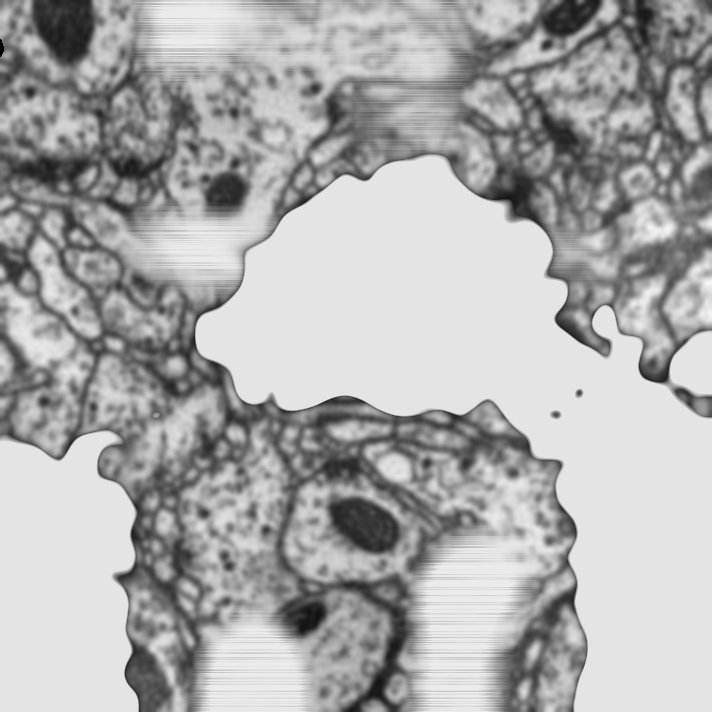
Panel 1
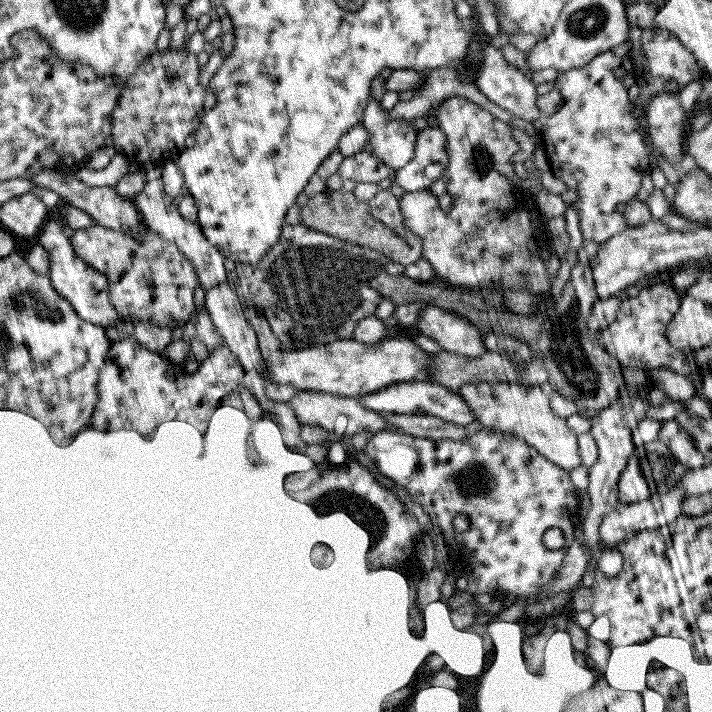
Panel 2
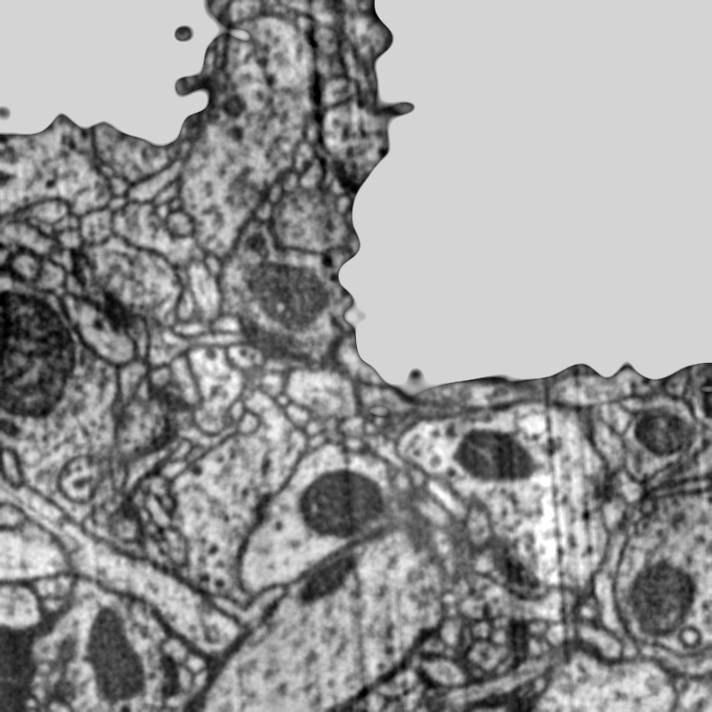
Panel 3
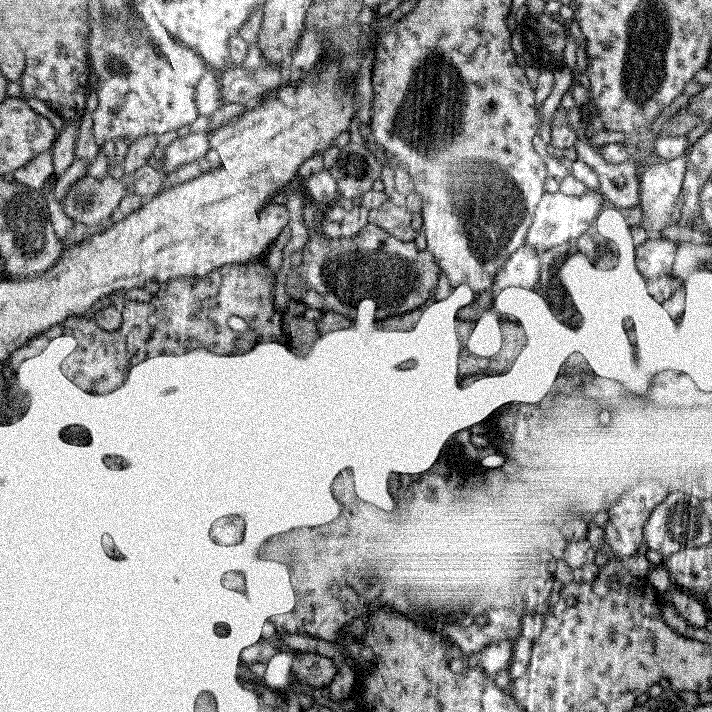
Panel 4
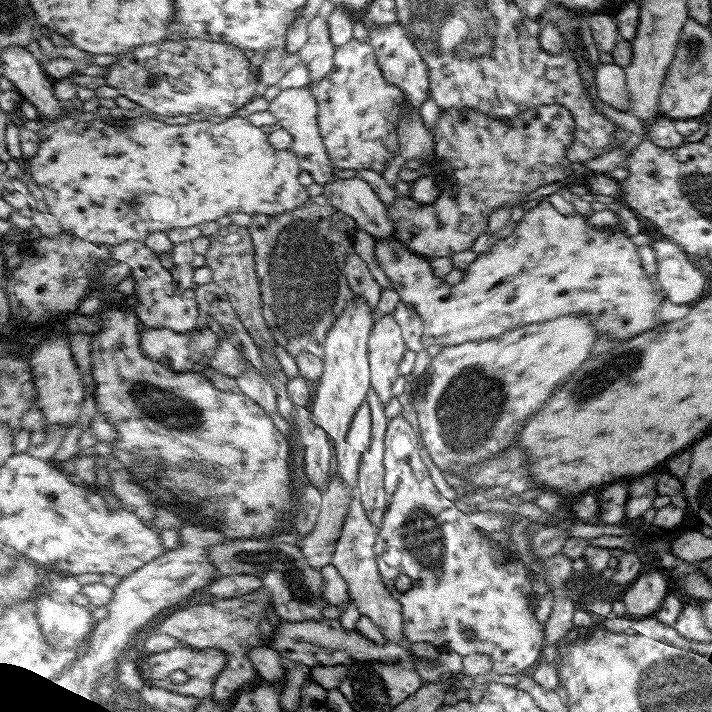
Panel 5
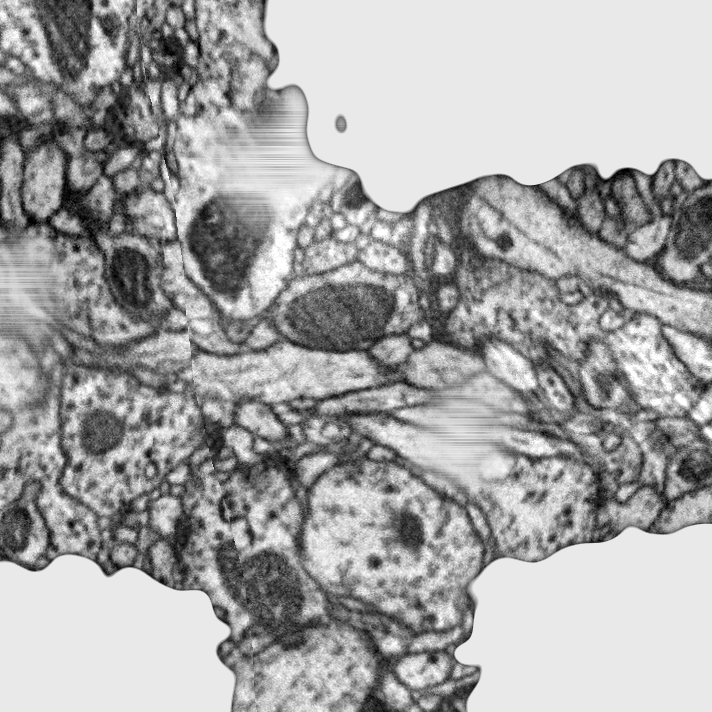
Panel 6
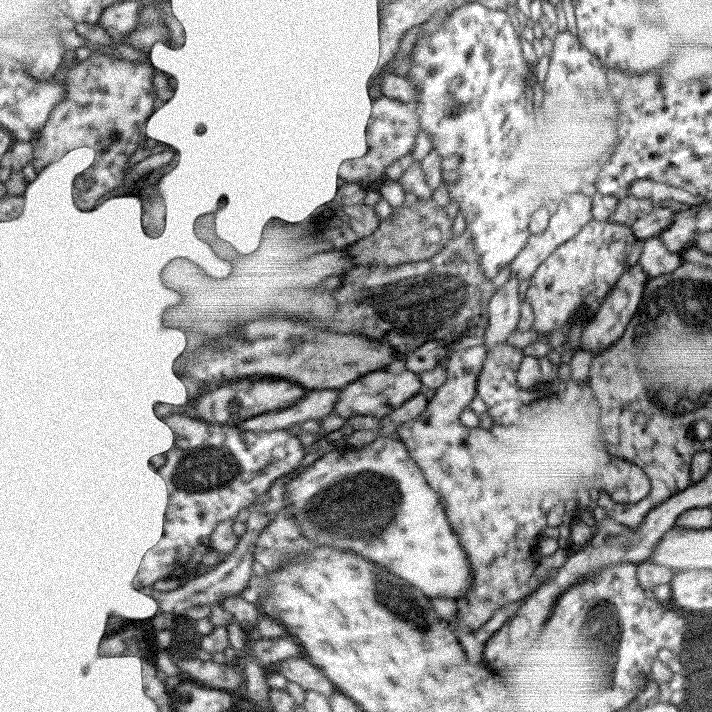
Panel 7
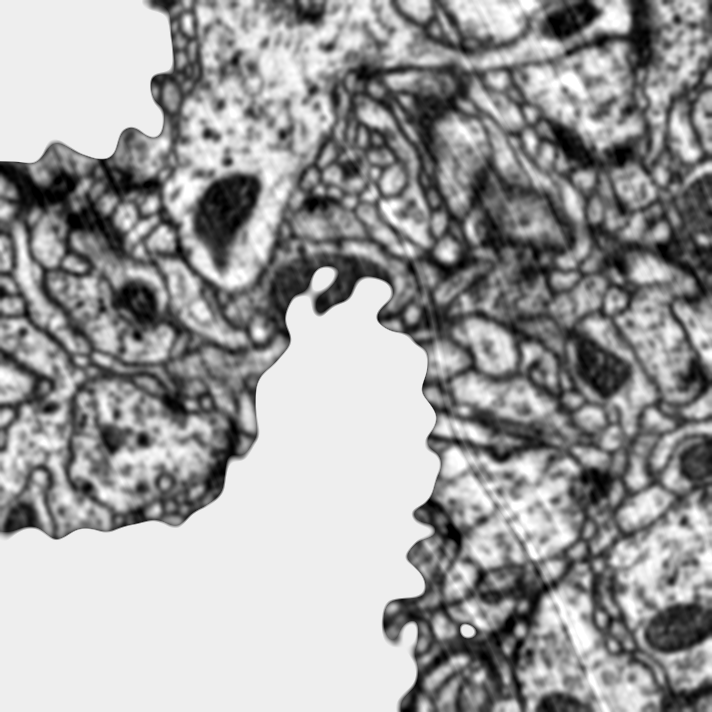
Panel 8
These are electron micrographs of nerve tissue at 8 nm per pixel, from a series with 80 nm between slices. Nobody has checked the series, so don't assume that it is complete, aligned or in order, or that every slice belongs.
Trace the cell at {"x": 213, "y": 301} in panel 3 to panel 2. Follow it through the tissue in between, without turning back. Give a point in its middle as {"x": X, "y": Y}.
{"x": 226, "y": 311}

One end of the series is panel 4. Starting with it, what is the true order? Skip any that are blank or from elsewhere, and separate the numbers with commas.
4, 6, 8, 1, 2, 5, 7, 3

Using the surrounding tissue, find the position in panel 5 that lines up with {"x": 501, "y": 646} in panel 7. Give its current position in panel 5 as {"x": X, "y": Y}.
{"x": 676, "y": 285}

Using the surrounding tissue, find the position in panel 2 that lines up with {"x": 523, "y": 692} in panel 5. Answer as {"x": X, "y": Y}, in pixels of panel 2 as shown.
{"x": 592, "y": 613}

